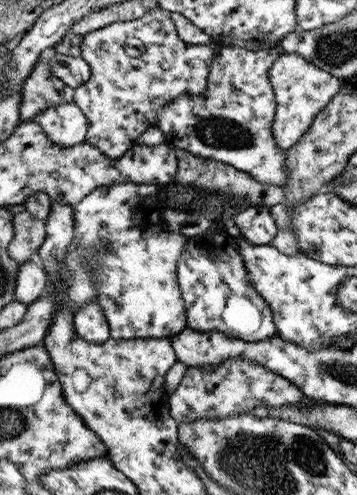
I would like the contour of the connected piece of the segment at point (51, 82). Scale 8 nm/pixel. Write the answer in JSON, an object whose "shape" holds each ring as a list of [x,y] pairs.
{"shape":[[[47,50],[46,53],[42,55],[41,60],[34,66],[34,69],[22,84],[21,122],[31,122],[35,120],[39,114],[42,114],[42,112],[48,108],[74,102],[74,96],[76,94],[74,88],[71,88],[65,81],[59,80],[57,76],[52,74],[48,64],[46,64],[44,57],[50,55],[50,53],[53,52]]]}

